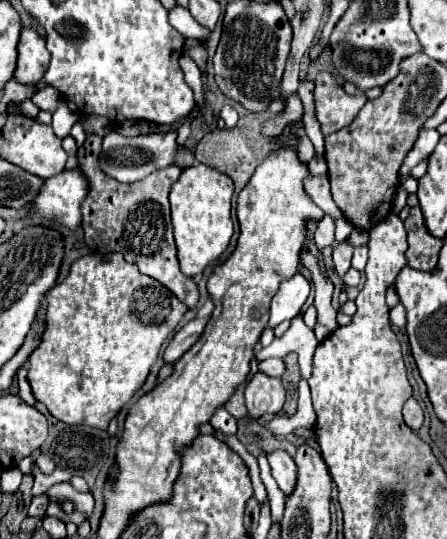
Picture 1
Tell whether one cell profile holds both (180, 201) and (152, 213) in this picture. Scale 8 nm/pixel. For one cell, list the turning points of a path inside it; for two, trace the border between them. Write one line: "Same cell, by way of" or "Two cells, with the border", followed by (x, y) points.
Two cells, with the border (182, 171), (181, 177), (171, 186), (169, 196), (171, 222), (173, 223), (174, 239), (181, 272), (193, 279)

